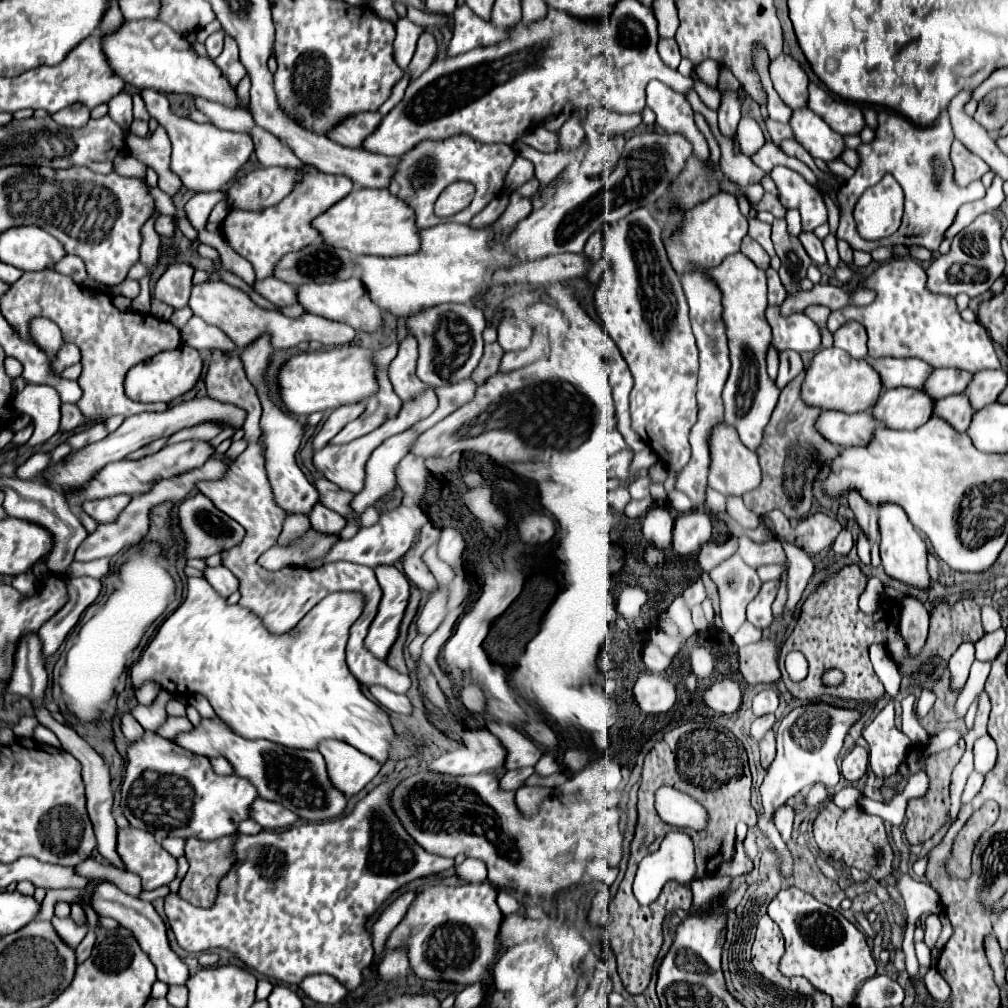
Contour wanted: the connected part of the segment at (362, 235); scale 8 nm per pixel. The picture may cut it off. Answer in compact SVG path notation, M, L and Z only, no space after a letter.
M386 188L352 190L350 196L342 198L322 216L314 218L314 228L326 244L334 244L334 248L346 248L356 256L402 256L418 250L418 226L414 224L414 212Z

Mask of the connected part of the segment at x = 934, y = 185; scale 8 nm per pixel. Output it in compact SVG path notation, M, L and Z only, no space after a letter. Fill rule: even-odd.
M878 110L878 126L876 126L876 136L868 144L858 146L858 158L860 164L854 172L852 178L848 178L840 190L838 190L838 204L840 204L840 224L836 236L840 240L846 240L852 250L864 250L870 252L878 246L894 246L894 244L904 244L904 246L922 246L932 252L938 250L940 242L944 240L946 230L954 224L956 212L964 202L974 202L984 198L986 188L982 182L974 182L966 188L954 184L954 166L950 162L950 144L954 140L952 128L948 114L942 112L934 124L920 128L914 122L910 122L906 116L890 112L890 110ZM936 162L942 162L942 176L936 172ZM884 174L892 174L896 182L902 186L904 196L906 196L906 210L902 218L902 226L894 232L894 236L888 236L884 240L868 242L858 236L854 230L854 220L852 220L852 208L856 200L864 194L866 188L878 184Z

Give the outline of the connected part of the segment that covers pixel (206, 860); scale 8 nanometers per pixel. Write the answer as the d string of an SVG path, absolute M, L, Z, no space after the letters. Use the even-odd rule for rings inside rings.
M224 836L214 842L188 838L184 856L190 862L190 868L182 880L180 896L192 906L212 908L216 886L226 874L226 862L222 856L234 856L234 836Z

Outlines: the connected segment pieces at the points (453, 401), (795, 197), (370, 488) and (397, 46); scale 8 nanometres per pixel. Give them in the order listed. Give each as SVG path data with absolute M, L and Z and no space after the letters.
M466 378L466 380L462 380L458 386L452 384L452 386L441 386L435 390L439 398L438 410L436 410L430 418L418 422L418 424L414 426L414 430L432 428L438 420L444 420L444 418L446 418L448 414L452 414L456 408L464 406L470 398L474 398L474 394L476 394L476 390L478 390L478 384L476 384L472 378Z
M776 166L770 176L778 186L782 206L796 208L800 212L804 232L812 232L816 226L828 220L828 212L820 192L814 190L798 172L786 166Z
M408 430L402 434L396 434L388 438L384 444L380 444L370 456L366 464L366 486L354 500L354 516L360 516L366 506L374 504L378 498L386 496L390 490L396 488L396 466L398 462L410 452L414 446L414 440L418 440L420 432Z
M406 17L400 18L395 24L395 28L396 37L393 42L393 57L396 64L406 70L406 66L410 64L412 54L416 50L416 42L422 36L424 28L416 26L414 22L410 22Z

